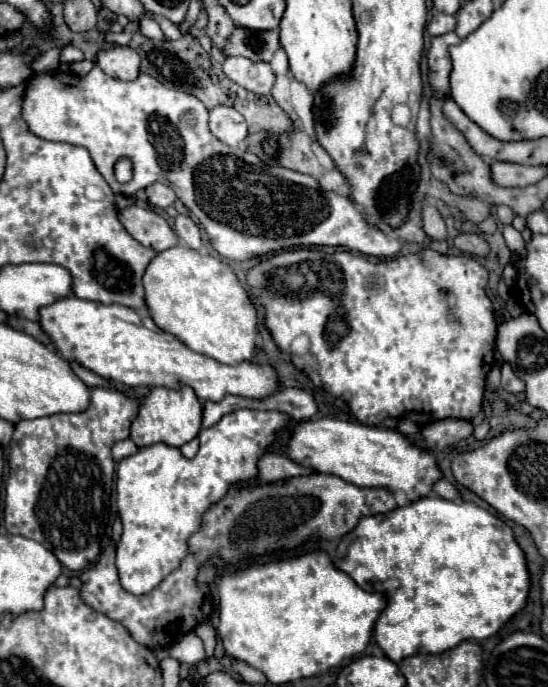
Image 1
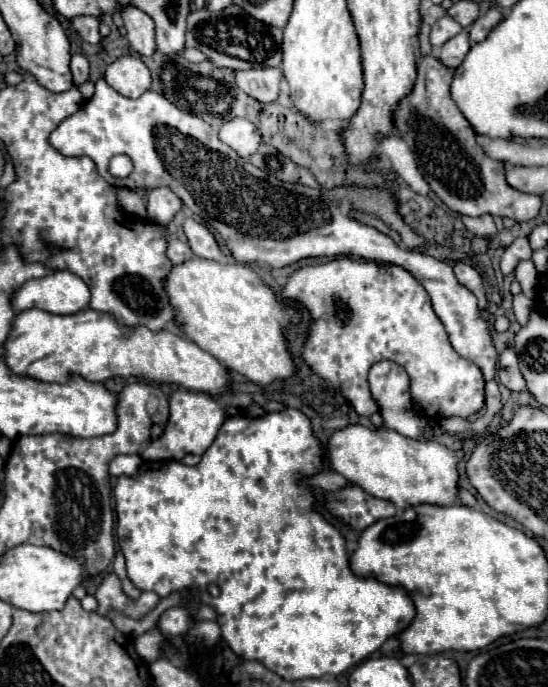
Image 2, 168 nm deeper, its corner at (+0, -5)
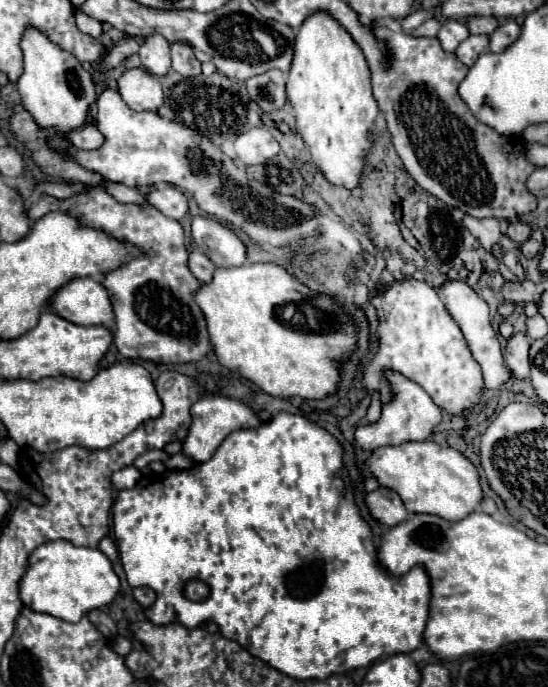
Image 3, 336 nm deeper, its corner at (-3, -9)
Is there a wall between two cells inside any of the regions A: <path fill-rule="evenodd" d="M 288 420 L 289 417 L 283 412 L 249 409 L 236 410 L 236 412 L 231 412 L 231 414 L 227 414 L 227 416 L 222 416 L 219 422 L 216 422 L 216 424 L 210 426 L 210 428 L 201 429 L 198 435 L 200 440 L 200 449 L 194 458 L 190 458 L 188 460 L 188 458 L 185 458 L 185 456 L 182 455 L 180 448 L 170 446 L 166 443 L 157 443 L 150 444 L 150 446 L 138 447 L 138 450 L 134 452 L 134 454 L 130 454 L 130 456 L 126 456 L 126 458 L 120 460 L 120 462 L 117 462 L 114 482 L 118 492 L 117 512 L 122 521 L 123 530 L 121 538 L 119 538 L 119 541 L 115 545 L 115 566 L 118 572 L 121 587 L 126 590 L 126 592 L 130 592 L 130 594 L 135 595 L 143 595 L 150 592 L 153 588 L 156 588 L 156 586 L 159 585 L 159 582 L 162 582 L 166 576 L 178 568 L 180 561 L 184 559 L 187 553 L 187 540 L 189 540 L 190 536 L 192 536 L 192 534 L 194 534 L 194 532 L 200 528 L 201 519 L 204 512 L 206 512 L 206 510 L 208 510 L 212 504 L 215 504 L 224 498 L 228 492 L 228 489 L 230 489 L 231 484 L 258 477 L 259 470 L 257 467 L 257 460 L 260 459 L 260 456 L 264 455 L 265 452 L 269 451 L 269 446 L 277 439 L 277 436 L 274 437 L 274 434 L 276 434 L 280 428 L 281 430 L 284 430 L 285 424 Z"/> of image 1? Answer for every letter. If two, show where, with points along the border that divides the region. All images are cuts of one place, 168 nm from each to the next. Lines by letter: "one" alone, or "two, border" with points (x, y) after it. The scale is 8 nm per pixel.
A: one

